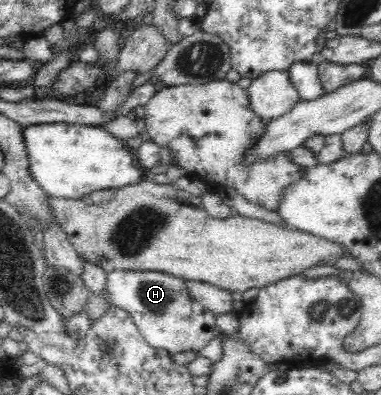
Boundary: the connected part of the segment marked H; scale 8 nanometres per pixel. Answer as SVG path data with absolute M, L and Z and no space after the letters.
M115 270L106 275L105 296L110 306L125 311L131 317L143 340L149 346L157 350L163 349L171 356L183 352L195 352L195 355L199 355L217 333L216 317L191 297L186 281L182 277L158 271Z

